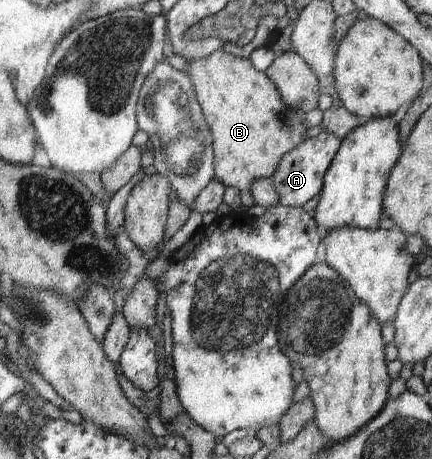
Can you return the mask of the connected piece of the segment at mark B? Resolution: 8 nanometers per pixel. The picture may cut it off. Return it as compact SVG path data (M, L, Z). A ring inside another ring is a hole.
M218 48L210 56L190 61L185 73L191 78L205 123L212 133L214 177L226 187L250 191L252 181L259 178L271 180L281 158L306 139L303 136L308 128L303 124L305 114L286 106L271 78L265 72L255 69L251 60L235 57L224 52L223 48Z

